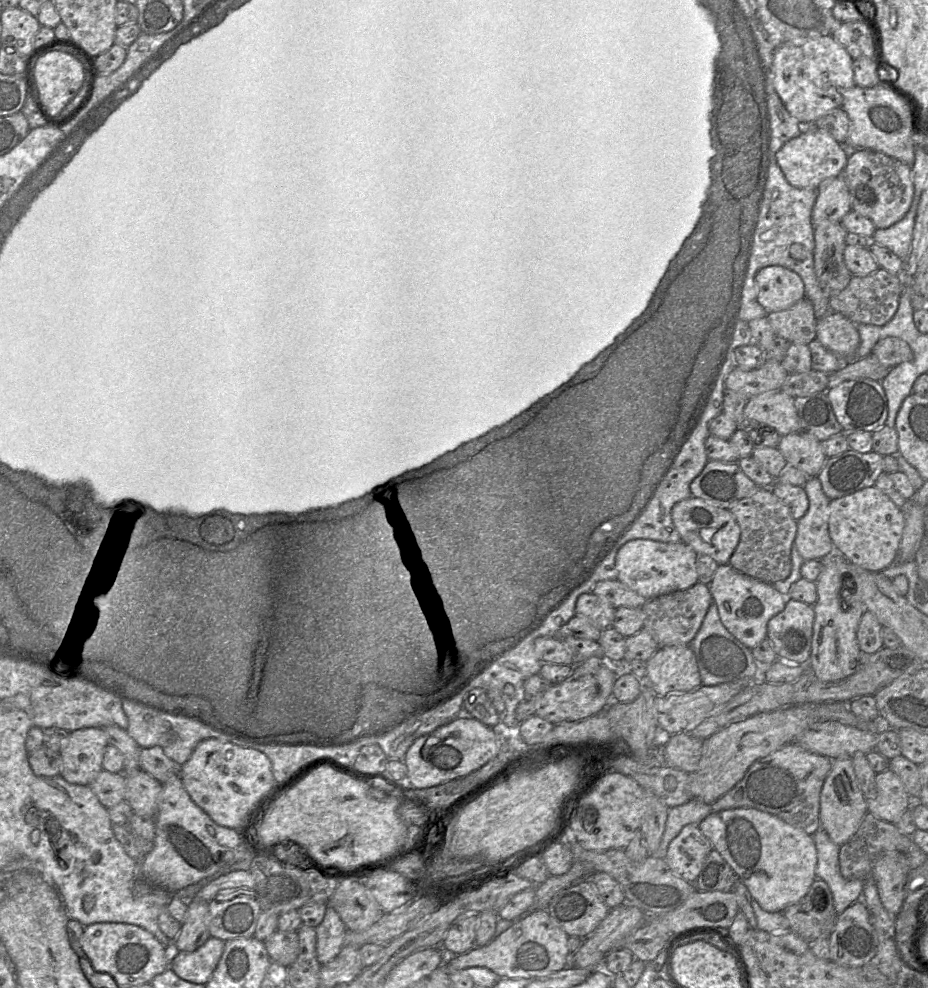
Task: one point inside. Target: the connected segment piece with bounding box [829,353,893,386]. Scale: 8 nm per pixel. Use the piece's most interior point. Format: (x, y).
(870, 367)

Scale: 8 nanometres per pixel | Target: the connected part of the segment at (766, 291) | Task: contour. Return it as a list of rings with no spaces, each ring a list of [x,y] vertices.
[[[769,266],[756,275],[758,301],[768,313],[791,308],[806,297],[801,277],[783,266]]]

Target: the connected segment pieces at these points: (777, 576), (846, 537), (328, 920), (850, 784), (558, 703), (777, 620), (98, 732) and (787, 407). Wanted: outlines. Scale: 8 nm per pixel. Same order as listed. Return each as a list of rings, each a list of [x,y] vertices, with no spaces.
[[[759,488],[729,508],[740,528],[740,540],[729,560],[736,571],[758,581],[774,584],[791,573],[791,549],[797,532],[797,521],[789,508],[772,492]]]
[[[866,487],[830,500],[828,529],[835,551],[862,569],[881,572],[896,561],[904,531],[904,514],[881,490]]]
[[[328,906],[323,921],[315,929],[317,936],[316,956],[319,963],[323,965],[334,959],[345,945],[345,933],[347,927],[333,907]]]
[[[840,758],[834,761],[820,793],[820,823],[830,839],[842,846],[857,831],[868,812],[867,801],[862,793],[853,768],[852,758]]]
[[[604,657],[590,658],[580,664],[575,664],[573,666],[573,673],[563,682],[551,685],[541,695],[525,698],[534,698],[535,715],[551,724],[558,724],[560,722],[578,722],[590,718],[606,709],[612,701],[613,685],[618,673],[620,673],[620,665],[613,667]]]
[[[788,599],[785,608],[767,624],[767,638],[778,656],[777,660],[808,664],[813,624],[813,606]]]
[[[83,728],[69,734],[68,741],[60,752],[60,775],[70,784],[89,786],[103,770],[103,753],[108,745],[106,732],[104,728]]]
[[[777,390],[748,399],[744,427],[770,427],[781,436],[800,432],[801,421],[795,398],[783,390]]]

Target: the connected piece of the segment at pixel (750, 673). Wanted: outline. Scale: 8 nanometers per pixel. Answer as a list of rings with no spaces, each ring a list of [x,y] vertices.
[[[713,602],[690,647],[697,660],[702,685],[714,686],[738,680],[763,680],[762,667],[754,659],[751,649],[739,642],[725,628],[720,620],[718,608]]]

